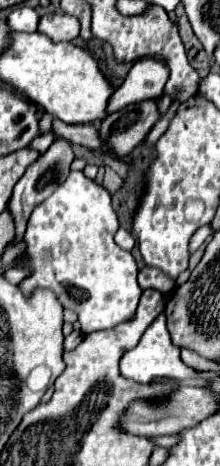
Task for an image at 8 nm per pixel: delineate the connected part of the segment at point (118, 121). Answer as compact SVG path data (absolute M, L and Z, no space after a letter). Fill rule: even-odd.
M141 101L123 107L121 111L111 113L99 125L99 137L103 139L103 147L113 155L125 157L129 155L155 125L155 101Z

